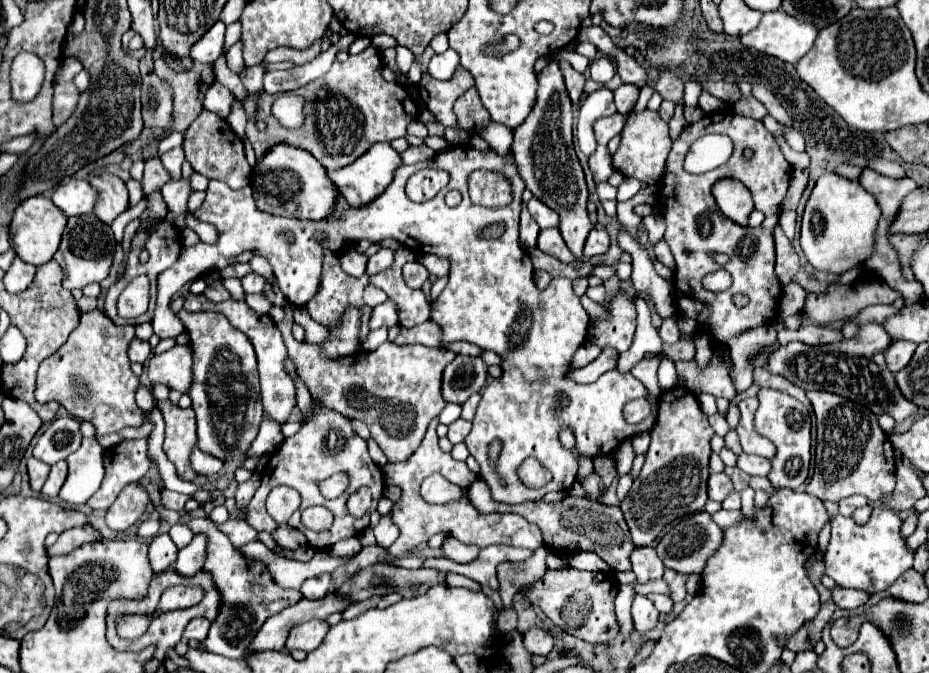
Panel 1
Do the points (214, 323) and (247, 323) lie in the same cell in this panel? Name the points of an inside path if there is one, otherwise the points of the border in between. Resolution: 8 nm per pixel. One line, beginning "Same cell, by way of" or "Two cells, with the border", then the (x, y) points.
Two cells, with the border (184, 309), (194, 313), (221, 313), (228, 318), (229, 322), (237, 330), (242, 331), (243, 334), (248, 336), (256, 352), (262, 402)

